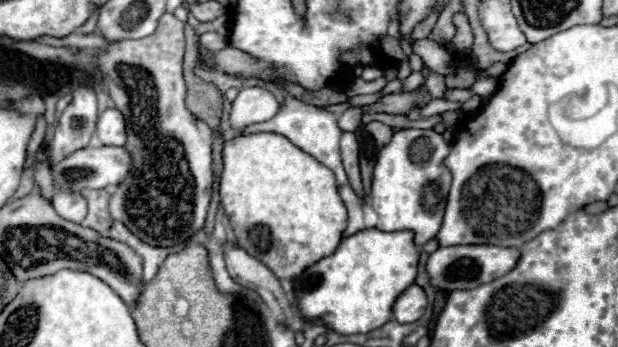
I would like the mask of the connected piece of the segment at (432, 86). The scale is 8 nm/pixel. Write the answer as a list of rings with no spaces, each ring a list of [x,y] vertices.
[[[432,72],[432,74],[428,76],[428,80],[426,80],[424,88],[428,90],[430,98],[444,98],[444,94],[446,94],[444,76],[440,76],[440,74],[434,74],[434,72]]]

